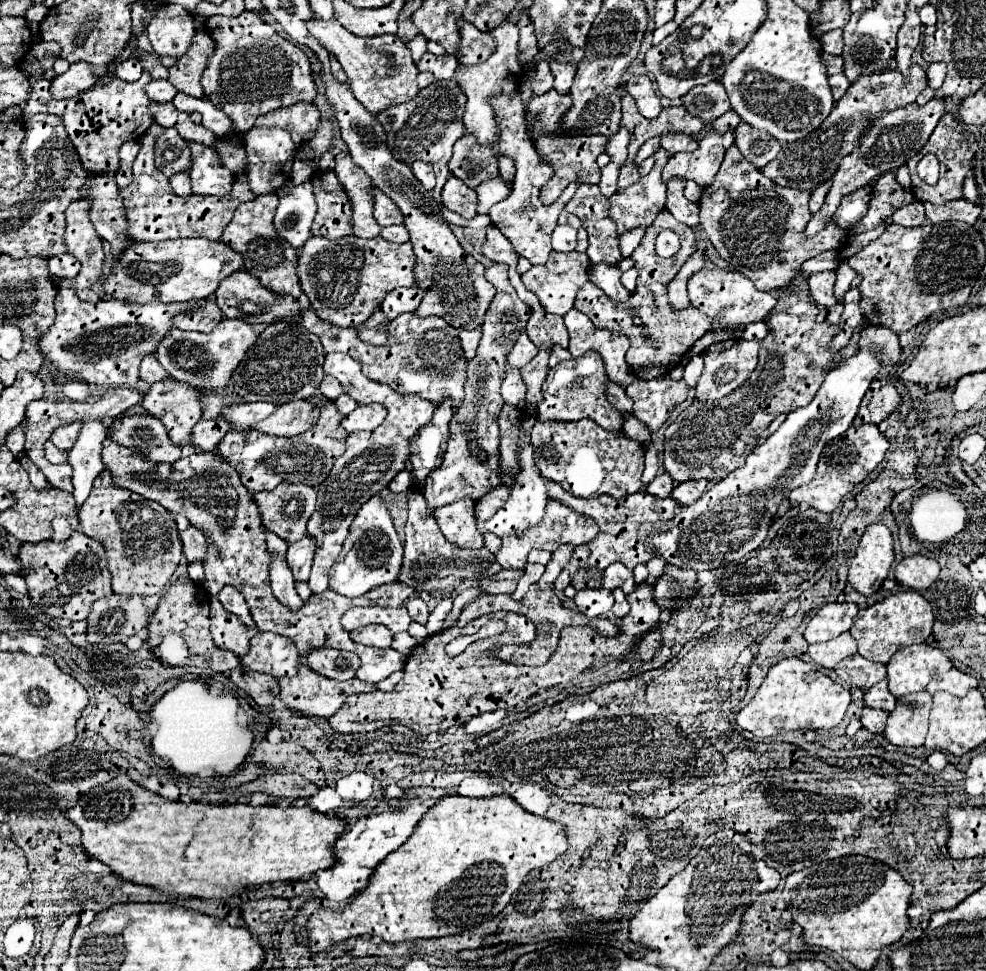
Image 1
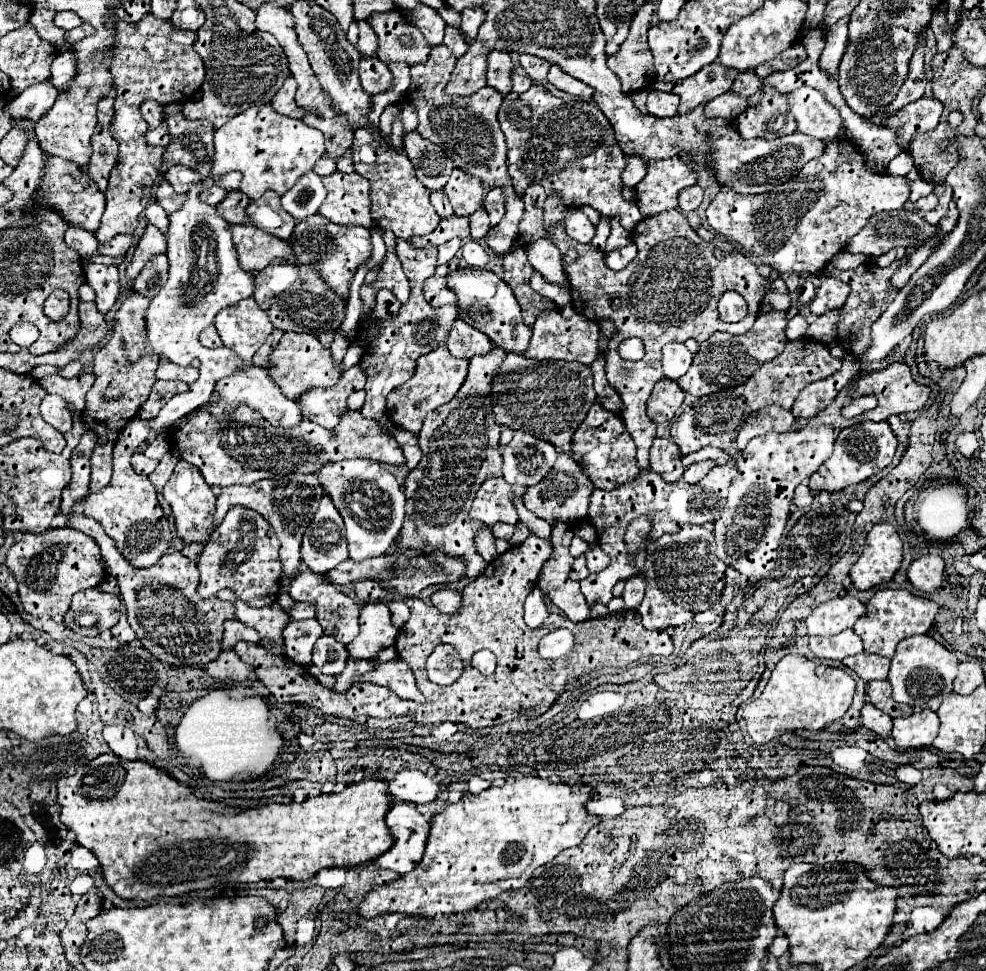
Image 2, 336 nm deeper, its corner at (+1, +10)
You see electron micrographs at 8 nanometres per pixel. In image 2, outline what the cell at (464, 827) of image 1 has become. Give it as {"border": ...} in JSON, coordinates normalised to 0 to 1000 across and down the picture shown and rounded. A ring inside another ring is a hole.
{"border":[[[538,798],[513,804],[507,811],[495,811],[483,819],[471,817],[465,827],[454,827],[448,837],[438,841],[430,883],[422,891],[422,895],[394,911],[377,916],[363,932],[363,942],[377,946],[389,940],[408,940],[430,946],[450,946],[458,940],[477,938],[511,918],[531,913],[544,893],[560,887],[568,876],[588,870],[592,860],[609,846],[606,841],[598,841],[594,837],[592,827],[596,825],[596,821],[598,811],[592,806],[558,806]]]}

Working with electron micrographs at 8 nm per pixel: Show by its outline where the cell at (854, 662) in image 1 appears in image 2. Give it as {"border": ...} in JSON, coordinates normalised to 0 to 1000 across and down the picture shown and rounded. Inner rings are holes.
{"border":[[[874,670],[870,675],[862,675],[854,683],[876,701],[899,699],[899,695],[903,691],[903,679],[892,677],[892,675],[882,675],[878,670]]]}

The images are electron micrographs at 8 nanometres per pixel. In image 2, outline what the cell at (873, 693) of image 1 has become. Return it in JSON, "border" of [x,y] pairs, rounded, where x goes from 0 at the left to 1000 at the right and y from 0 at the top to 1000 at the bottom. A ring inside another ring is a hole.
{"border":[[[899,699],[897,701],[884,701],[884,703],[880,703],[878,716],[880,716],[880,722],[888,730],[897,732],[903,738],[921,738],[925,734],[925,728],[921,728],[917,724],[909,724],[905,720],[905,710],[903,710],[903,703]]]}

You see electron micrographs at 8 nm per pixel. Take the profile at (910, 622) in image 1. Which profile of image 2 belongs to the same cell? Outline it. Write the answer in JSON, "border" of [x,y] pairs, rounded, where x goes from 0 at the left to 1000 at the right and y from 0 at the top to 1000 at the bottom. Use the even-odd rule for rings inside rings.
{"border":[[[895,607],[888,609],[886,615],[878,621],[878,633],[868,640],[866,650],[876,660],[876,670],[905,679],[907,668],[915,658],[943,650],[949,629],[951,621],[947,621],[945,617],[925,613],[919,607]]]}

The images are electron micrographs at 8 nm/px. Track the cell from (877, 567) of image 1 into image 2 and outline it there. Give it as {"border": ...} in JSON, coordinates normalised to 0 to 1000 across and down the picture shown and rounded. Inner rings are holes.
{"border":[[[890,539],[878,551],[878,561],[862,586],[868,607],[886,607],[901,600],[915,578],[915,557],[907,541]]]}

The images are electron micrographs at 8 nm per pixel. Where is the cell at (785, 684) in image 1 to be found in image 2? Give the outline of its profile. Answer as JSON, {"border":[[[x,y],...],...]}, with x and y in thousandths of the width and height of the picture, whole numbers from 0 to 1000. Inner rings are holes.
{"border":[[[797,675],[785,687],[773,716],[753,728],[753,738],[761,761],[775,767],[797,753],[838,751],[860,732],[866,712],[868,701],[856,689],[830,685],[813,675]]]}

